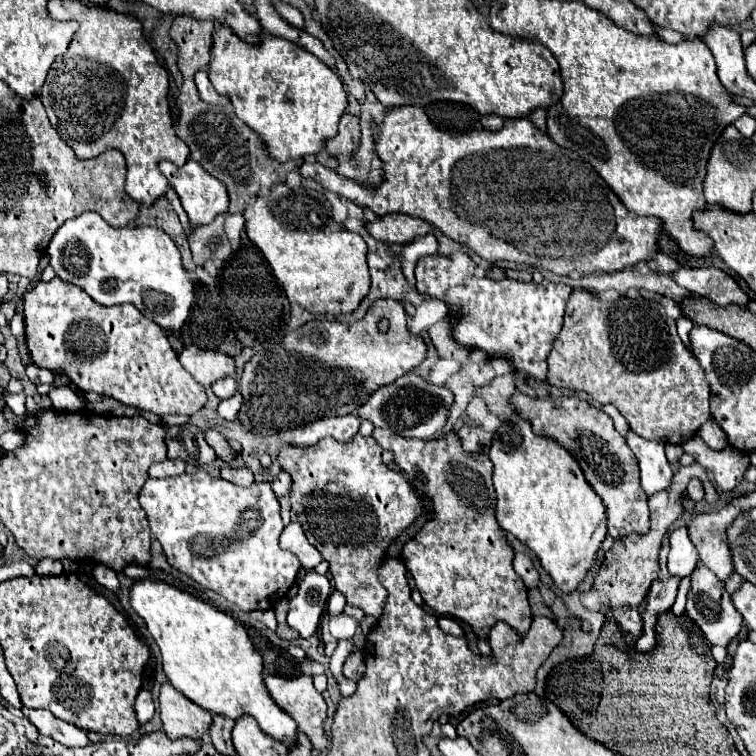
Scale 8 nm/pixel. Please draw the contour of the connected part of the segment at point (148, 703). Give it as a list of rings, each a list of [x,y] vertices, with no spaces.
[[[141,690],[135,700],[135,714],[139,718],[139,724],[147,724],[153,718],[153,712],[155,712],[155,706],[153,706],[151,694],[147,690]]]

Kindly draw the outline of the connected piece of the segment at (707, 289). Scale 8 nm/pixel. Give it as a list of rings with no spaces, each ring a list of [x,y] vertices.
[[[685,264],[679,266],[671,276],[681,288],[689,290],[691,294],[711,298],[711,302],[719,306],[727,306],[727,304],[747,306],[749,302],[749,296],[737,286],[737,282],[719,268],[705,268],[705,266],[691,268]]]

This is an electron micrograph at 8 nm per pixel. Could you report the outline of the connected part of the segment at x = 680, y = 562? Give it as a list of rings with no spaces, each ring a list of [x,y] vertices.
[[[681,526],[677,530],[671,532],[669,536],[671,542],[671,552],[669,552],[669,574],[677,576],[677,578],[685,578],[693,572],[695,564],[693,564],[693,544],[691,538],[687,534],[687,528]]]

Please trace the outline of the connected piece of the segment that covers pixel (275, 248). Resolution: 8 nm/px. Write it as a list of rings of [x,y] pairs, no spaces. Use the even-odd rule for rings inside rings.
[[[277,184],[267,196],[257,198],[255,204],[245,210],[245,232],[271,264],[289,302],[297,302],[307,312],[331,316],[351,314],[369,292],[371,282],[365,240],[359,234],[349,232],[347,228],[333,222],[327,212],[327,200],[323,194],[309,192],[307,188],[289,188],[285,184]]]

